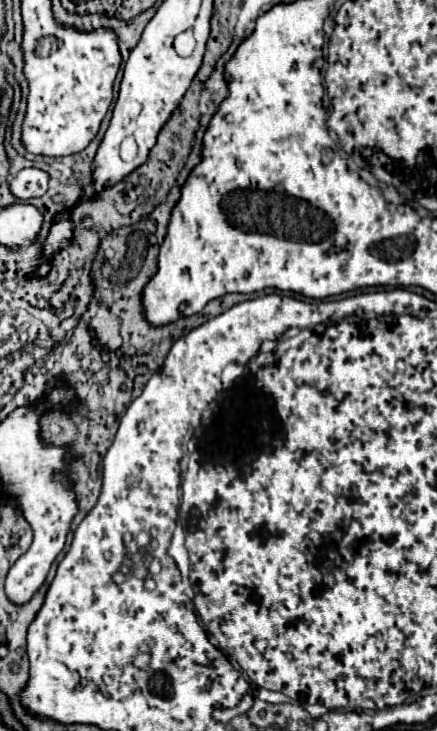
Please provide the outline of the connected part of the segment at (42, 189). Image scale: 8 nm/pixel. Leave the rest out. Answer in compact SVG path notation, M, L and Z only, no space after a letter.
M31 167L22 169L9 183L11 193L21 199L29 201L33 197L41 197L47 193L49 175L45 171Z

